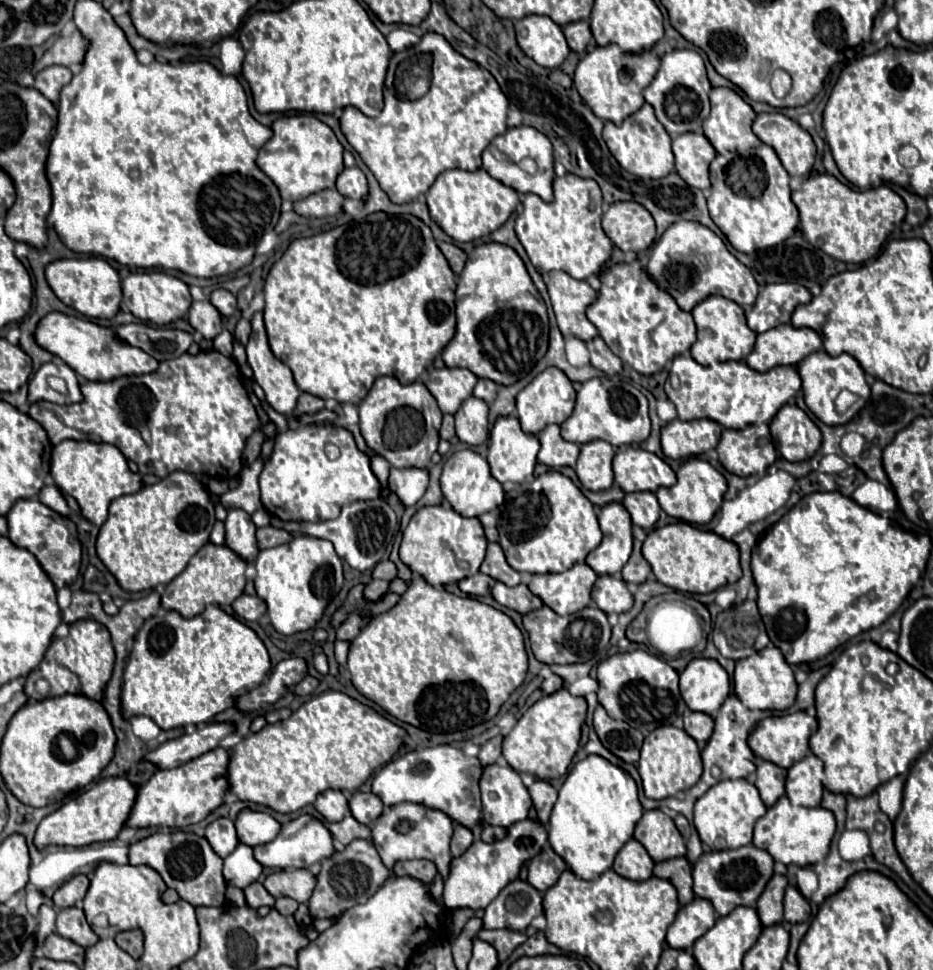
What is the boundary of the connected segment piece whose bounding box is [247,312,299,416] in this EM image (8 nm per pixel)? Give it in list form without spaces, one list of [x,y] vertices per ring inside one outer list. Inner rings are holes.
[[[255,312],[251,316],[251,336],[247,342],[247,362],[253,370],[255,382],[263,388],[267,402],[281,414],[291,416],[295,412],[295,404],[297,404],[297,396],[299,396],[299,388],[293,380],[293,372],[289,370],[289,366],[285,366],[279,358],[273,356],[269,342],[267,342],[267,332],[265,332],[265,324],[263,324],[263,312]]]

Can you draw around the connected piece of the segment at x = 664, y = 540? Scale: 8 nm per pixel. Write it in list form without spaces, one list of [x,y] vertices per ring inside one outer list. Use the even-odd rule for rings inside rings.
[[[687,522],[651,530],[643,542],[643,556],[651,564],[655,578],[679,592],[709,594],[721,586],[735,584],[743,576],[739,564],[739,548],[735,542],[711,530],[699,530]]]

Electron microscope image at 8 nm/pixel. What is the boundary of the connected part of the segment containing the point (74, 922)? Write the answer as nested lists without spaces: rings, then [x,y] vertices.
[[[77,906],[59,910],[59,914],[57,914],[57,934],[73,940],[75,944],[79,944],[83,948],[95,946],[99,942],[99,936],[91,930],[91,926],[85,920],[83,910],[77,908]]]

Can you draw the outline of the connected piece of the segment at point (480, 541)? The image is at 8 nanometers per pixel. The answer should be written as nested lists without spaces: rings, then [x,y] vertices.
[[[423,506],[413,514],[403,532],[399,556],[431,586],[445,586],[473,576],[485,558],[485,550],[487,538],[479,518],[465,518],[453,510],[445,510],[443,506]]]

